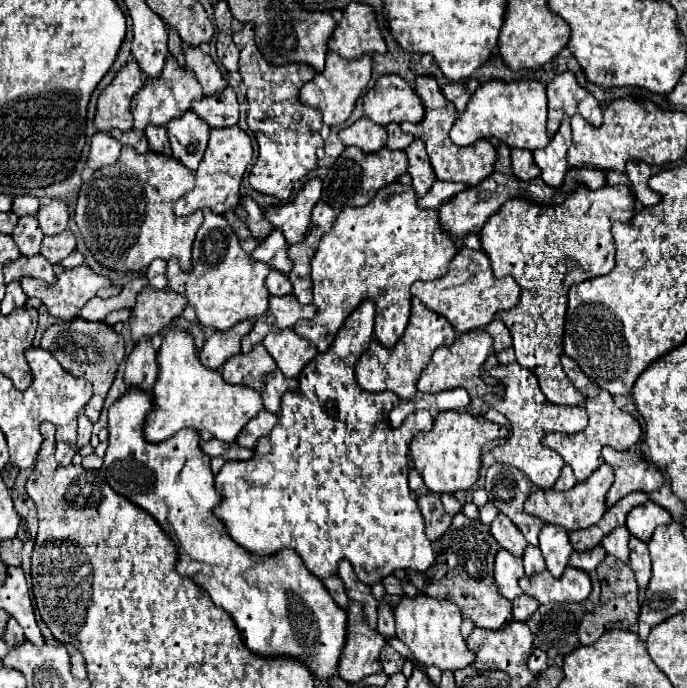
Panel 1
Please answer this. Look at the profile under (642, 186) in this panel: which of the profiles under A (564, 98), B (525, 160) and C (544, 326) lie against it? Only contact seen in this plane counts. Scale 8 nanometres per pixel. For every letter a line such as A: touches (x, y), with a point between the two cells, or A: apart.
A: apart
B: apart
C: touches (632, 192)

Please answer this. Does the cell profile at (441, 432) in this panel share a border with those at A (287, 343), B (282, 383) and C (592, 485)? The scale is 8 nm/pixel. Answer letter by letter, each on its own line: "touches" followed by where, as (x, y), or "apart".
A: apart
B: apart
C: apart

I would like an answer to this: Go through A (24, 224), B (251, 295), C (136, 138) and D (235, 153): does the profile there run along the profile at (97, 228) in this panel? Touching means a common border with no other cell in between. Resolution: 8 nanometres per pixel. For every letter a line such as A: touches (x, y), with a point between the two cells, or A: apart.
A: apart
B: touches (191, 249)
C: touches (135, 149)
D: touches (183, 195)

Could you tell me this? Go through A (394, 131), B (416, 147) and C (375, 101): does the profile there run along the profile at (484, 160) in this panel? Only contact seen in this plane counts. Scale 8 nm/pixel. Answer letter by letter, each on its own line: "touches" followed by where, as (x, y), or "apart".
A: touches (406, 131)
B: touches (427, 155)
C: touches (423, 107)

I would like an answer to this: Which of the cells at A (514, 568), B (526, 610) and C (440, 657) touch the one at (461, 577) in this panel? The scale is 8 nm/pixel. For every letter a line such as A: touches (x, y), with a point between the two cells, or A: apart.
A: touches (494, 579)
B: touches (511, 610)
C: touches (448, 600)

